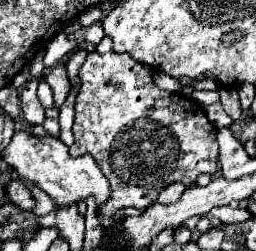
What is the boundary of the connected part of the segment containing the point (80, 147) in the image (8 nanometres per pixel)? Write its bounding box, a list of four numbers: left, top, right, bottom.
[74,53,218,215]

